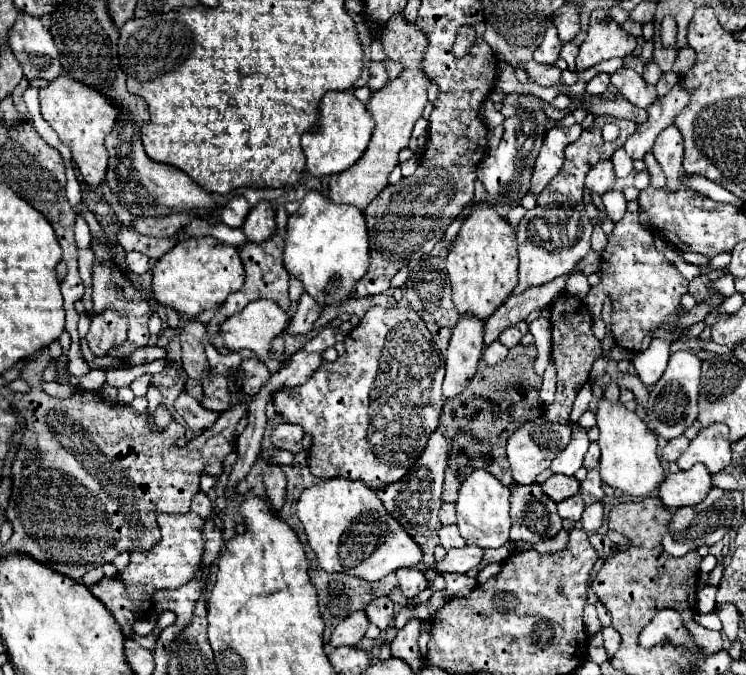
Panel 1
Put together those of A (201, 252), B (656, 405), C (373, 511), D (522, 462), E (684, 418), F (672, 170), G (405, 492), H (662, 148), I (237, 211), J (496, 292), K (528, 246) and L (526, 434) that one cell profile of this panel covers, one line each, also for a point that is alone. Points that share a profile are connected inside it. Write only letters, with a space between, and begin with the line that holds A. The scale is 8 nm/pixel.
A
B E
C
D L
F H
G
I
J
K

